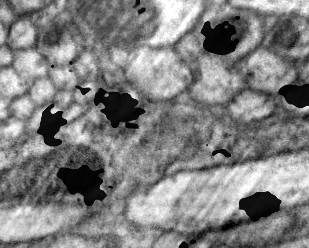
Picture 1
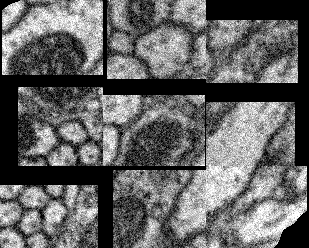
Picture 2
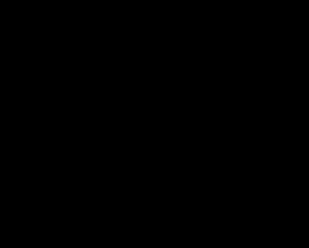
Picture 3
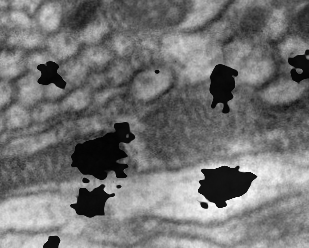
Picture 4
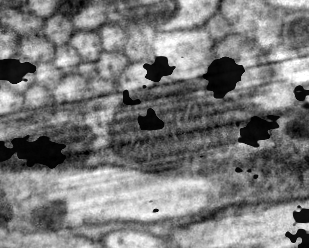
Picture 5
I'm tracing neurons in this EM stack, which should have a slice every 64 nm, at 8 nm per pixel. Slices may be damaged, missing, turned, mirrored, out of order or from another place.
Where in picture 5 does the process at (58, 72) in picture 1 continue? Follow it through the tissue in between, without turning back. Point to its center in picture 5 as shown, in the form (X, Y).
(88, 43)

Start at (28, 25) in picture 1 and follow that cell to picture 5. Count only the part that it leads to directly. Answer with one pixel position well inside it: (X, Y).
(41, 1)

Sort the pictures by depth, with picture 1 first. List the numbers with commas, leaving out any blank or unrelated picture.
1, 2, 4, 5

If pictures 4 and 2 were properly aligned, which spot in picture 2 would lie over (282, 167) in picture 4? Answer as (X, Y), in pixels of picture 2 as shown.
(244, 122)

